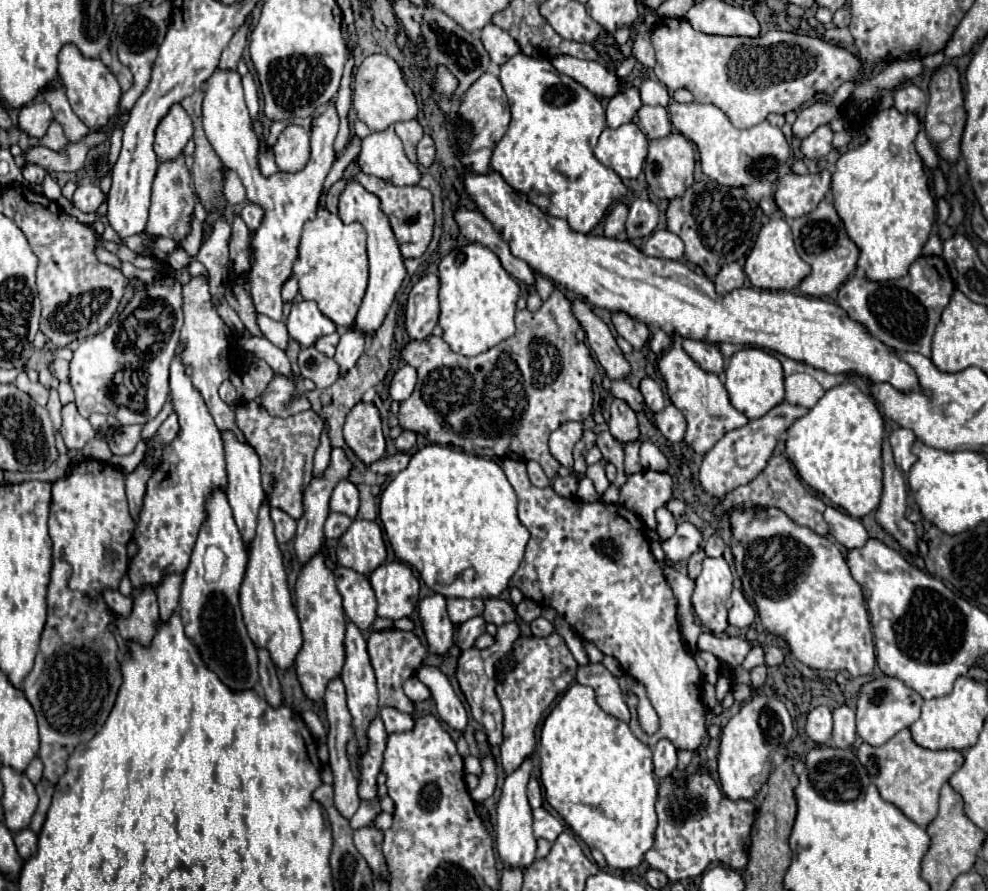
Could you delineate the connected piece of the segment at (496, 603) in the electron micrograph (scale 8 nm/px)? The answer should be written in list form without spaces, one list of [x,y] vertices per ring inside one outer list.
[[[487,598],[483,618],[485,618],[485,622],[493,622],[495,626],[501,626],[505,622],[515,620],[517,612],[509,602],[505,602],[501,598]]]

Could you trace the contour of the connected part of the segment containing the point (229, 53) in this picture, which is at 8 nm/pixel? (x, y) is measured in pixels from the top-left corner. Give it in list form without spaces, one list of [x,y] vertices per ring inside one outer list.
[[[247,24],[237,30],[237,34],[231,38],[231,42],[227,44],[227,48],[223,50],[221,62],[219,62],[219,70],[223,70],[223,72],[237,70],[237,62],[241,60],[245,44],[247,44]]]

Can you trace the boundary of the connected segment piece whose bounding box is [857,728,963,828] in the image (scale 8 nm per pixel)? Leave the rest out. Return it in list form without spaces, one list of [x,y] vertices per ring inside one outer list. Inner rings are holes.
[[[901,730],[889,742],[879,748],[867,746],[865,742],[857,750],[859,762],[867,768],[873,784],[877,786],[883,800],[895,804],[911,822],[927,828],[937,816],[937,802],[941,786],[963,766],[963,754],[957,750],[927,750],[913,742],[909,730]]]

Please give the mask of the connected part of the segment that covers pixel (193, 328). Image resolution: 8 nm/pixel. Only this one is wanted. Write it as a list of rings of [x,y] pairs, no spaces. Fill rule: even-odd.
[[[193,278],[189,284],[183,286],[183,312],[185,312],[185,324],[181,330],[181,344],[183,344],[181,360],[185,364],[193,365],[196,378],[194,387],[202,395],[217,428],[221,432],[233,432],[235,438],[245,444],[245,436],[235,424],[233,408],[229,404],[225,404],[217,394],[217,388],[221,386],[221,382],[225,378],[229,378],[229,370],[231,370],[231,366],[227,362],[219,360],[219,354],[225,352],[231,344],[231,330],[225,326],[225,322],[219,318],[217,310],[211,306],[211,294],[209,294],[209,286],[207,286],[205,278]]]

